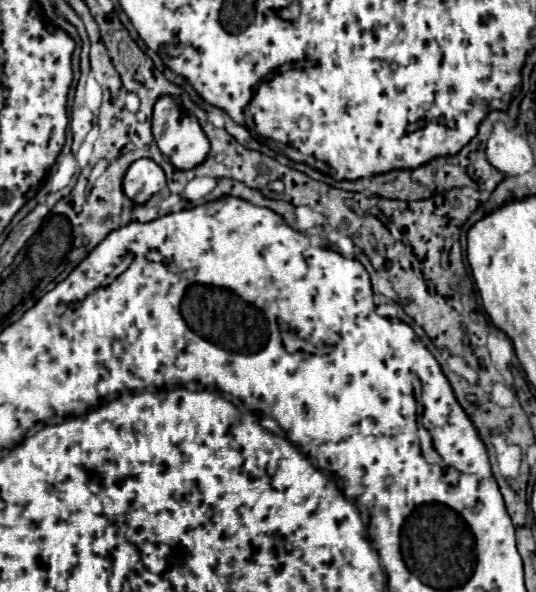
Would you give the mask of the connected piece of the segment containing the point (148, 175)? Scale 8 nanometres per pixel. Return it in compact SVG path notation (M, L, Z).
M149 158L135 160L123 180L123 192L135 204L145 204L153 194L167 186L163 170Z

